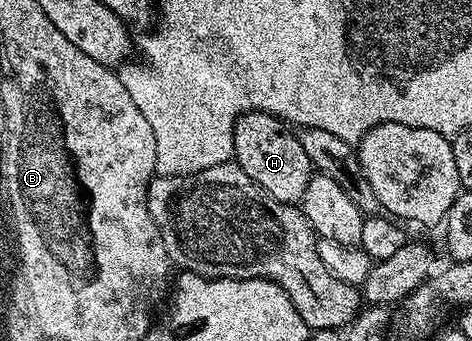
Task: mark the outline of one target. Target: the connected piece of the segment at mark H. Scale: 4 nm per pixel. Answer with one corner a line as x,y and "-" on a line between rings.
248,109
233,128
233,160
243,169
245,176
261,184
273,200
288,204
302,203
313,167
309,156
305,156
305,148
301,148
298,133
283,119
263,110

